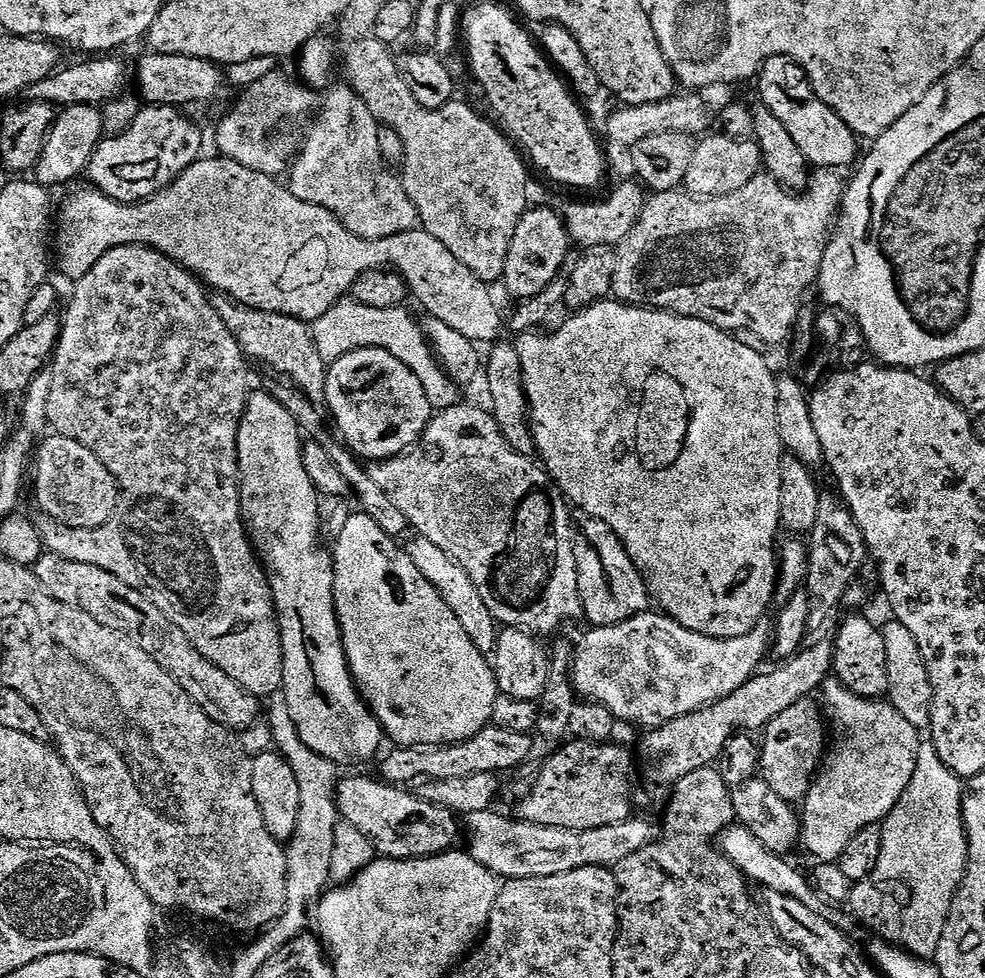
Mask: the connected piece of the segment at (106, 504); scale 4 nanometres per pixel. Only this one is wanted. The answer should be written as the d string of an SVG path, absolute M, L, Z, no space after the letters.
M48 434L39 441L34 456L36 504L43 515L71 528L101 528L116 514L120 488L116 479L86 446L66 438Z

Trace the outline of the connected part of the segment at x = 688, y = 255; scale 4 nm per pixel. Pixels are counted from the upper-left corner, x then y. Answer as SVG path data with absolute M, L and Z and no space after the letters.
M820 170L809 179L806 191L796 195L783 188L770 174L759 174L752 181L746 183L742 189L726 194L722 197L710 197L708 199L697 198L689 195L687 191L677 190L672 192L659 192L645 199L644 209L630 234L615 249L616 269L614 270L614 282L612 283L612 296L620 299L624 304L633 304L636 308L665 308L668 314L677 316L689 316L702 322L710 322L715 328L720 328L729 334L744 334L749 332L757 336L764 344L780 344L784 339L793 335L798 321L802 315L800 303L808 292L808 287L815 285L820 279L820 267L824 252L828 248L830 233L834 228L834 221L840 211L840 205L844 199L845 181L839 180L837 173L832 170Z

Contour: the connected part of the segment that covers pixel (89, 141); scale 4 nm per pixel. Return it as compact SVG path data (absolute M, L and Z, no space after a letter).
M91 103L69 104L63 109L64 112L55 117L52 128L44 143L44 149L40 160L34 169L35 183L44 185L49 190L55 190L59 184L68 184L85 175L88 171L88 164L92 161L92 155L101 140L105 139L104 116L99 107Z

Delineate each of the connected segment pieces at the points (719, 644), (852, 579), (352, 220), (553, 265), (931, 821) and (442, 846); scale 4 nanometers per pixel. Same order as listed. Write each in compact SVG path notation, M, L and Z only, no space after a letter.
M659 611L642 612L610 628L588 630L584 641L576 648L576 661L572 664L571 672L575 691L581 697L601 704L606 710L610 710L610 714L616 716L617 721L624 723L625 720L628 724L637 724L640 730L657 728L674 718L682 718L734 694L734 690L738 690L757 675L759 668L756 667L759 666L764 651L767 648L769 651L770 637L774 632L773 625L763 619L738 638L715 640L712 636L702 636L682 627L670 616Z
M821 491L818 498L818 522L814 522L814 530L807 537L808 573L804 579L803 591L808 593L808 630L815 634L819 628L828 624L828 619L840 610L844 594L848 588L857 583L860 567L864 559L869 559L868 547L864 545L862 530L858 530L858 522L854 522L848 505L840 499L835 491Z
M350 86L343 87L333 87L327 93L329 96L325 98L321 108L319 105L307 129L306 139L291 165L290 187L294 198L302 202L310 202L314 206L322 206L341 220L346 230L350 230L364 240L381 240L403 232L411 232L418 224L416 208L406 194L401 177L389 169L378 150L378 130L381 125L376 123L374 114L370 114L366 102L362 102L360 95Z
M529 207L512 239L510 255L504 267L503 287L508 287L509 294L519 298L542 294L542 290L553 284L556 275L565 267L564 255L568 252L568 244L570 237L561 213L559 216L552 208Z
M930 742L921 743L917 752L917 765L914 766L914 774L908 789L902 794L896 808L882 821L881 854L877 860L876 869L864 881L853 883L850 888L852 889L852 908L850 907L850 912L859 923L861 920L870 931L876 932L872 934L875 934L879 939L889 944L895 944L897 948L903 948L905 952L911 952L912 955L921 958L935 957L952 900L956 896L956 891L960 889L960 883L964 881L964 872L968 868L968 836L964 833L964 815L962 814L964 793L965 789L962 787L961 777L954 775L944 765L942 758L938 758L935 746Z
M348 776L336 785L336 811L349 829L358 830L372 844L376 854L390 860L422 860L425 856L438 856L449 851L456 840L457 817L450 810L435 807L406 792L368 776Z

